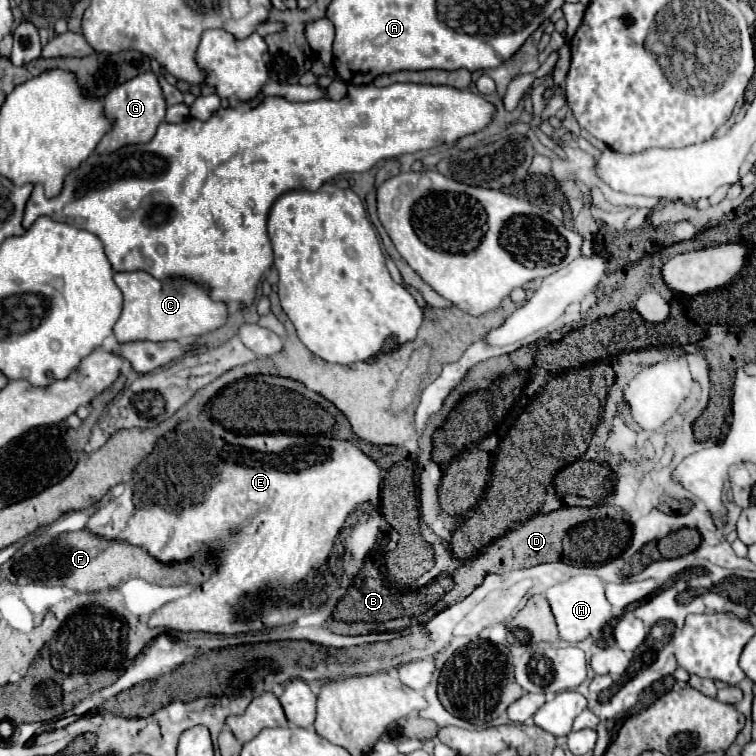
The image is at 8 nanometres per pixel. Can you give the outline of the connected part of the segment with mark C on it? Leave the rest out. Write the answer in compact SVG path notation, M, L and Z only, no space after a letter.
M115 273L115 285L123 293L123 313L113 327L119 343L133 341L179 341L209 333L225 323L227 305L215 303L207 295L207 289L187 279L171 277L165 281L153 279L149 273Z

